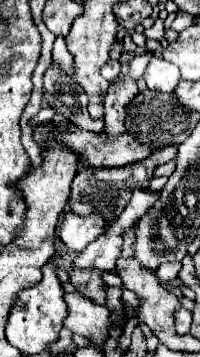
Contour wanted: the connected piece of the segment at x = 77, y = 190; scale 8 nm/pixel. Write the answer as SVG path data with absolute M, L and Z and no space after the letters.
M167 146L167 148L161 148L157 152L153 152L147 160L141 160L137 164L129 164L129 166L123 166L123 168L99 168L99 170L81 170L75 180L73 180L73 186L71 186L71 198L69 198L69 208L77 214L101 214L103 218L107 220L113 220L117 218L125 204L129 202L129 196L131 192L125 192L125 180L133 178L137 180L137 188L141 188L141 184L153 174L153 170L159 166L159 164L165 164L169 160L175 160L177 158L177 146Z

